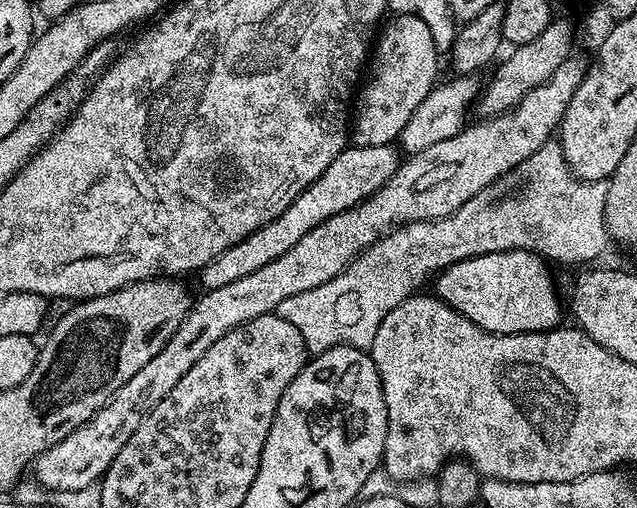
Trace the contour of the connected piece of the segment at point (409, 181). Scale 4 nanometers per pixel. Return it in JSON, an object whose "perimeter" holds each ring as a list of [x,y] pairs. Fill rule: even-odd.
{"perimeter":[[[573,56],[562,60],[556,71],[550,75],[550,80],[546,84],[538,84],[534,92],[528,92],[513,110],[507,110],[505,114],[493,114],[485,117],[484,122],[476,122],[473,126],[465,125],[457,135],[451,136],[448,140],[439,141],[425,151],[405,157],[400,166],[374,192],[369,198],[359,202],[354,208],[346,212],[338,212],[330,216],[318,228],[310,228],[290,252],[285,252],[283,256],[278,256],[278,260],[270,260],[263,268],[258,268],[258,272],[250,272],[250,276],[242,276],[242,280],[234,280],[231,284],[226,284],[222,288],[204,290],[201,298],[197,297],[193,301],[192,307],[188,310],[188,315],[178,324],[178,332],[166,340],[162,352],[154,356],[154,360],[147,362],[144,367],[136,373],[133,378],[126,380],[118,392],[104,405],[101,410],[96,411],[86,424],[74,428],[66,440],[58,440],[54,448],[36,455],[34,471],[36,478],[48,490],[59,492],[61,490],[81,490],[87,486],[96,486],[104,473],[110,468],[114,456],[122,452],[122,444],[134,436],[138,424],[154,409],[166,396],[170,396],[170,388],[198,364],[198,359],[207,352],[214,343],[222,340],[226,332],[230,332],[236,326],[246,324],[263,314],[271,314],[282,304],[282,300],[287,300],[290,296],[298,296],[298,292],[310,292],[310,288],[318,288],[318,284],[326,284],[334,280],[341,272],[356,261],[365,250],[369,250],[379,238],[385,238],[392,233],[397,226],[405,226],[407,222],[433,222],[435,218],[445,218],[453,214],[466,200],[478,196],[486,189],[489,189],[500,177],[511,175],[512,171],[517,170],[523,162],[530,160],[534,152],[538,152],[550,139],[559,131],[560,121],[566,116],[566,108],[570,108],[570,100],[574,100],[574,92],[578,92],[578,84],[582,84],[586,73],[585,63],[580,63],[579,57]]]}

